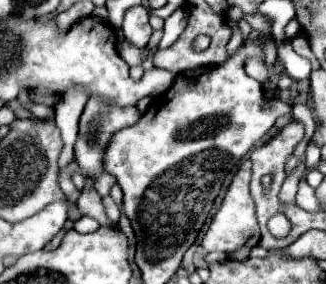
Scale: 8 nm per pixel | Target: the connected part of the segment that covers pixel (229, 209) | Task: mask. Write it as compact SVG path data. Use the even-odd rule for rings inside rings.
M250 160L242 162L238 174L234 176L228 192L226 192L226 198L220 206L220 210L216 212L204 240L202 240L202 248L206 252L214 252L214 250L220 250L220 252L234 252L238 250L240 246L246 246L246 244L254 244L254 240L258 238L258 222L256 222L256 212L254 212L254 200L250 196Z

